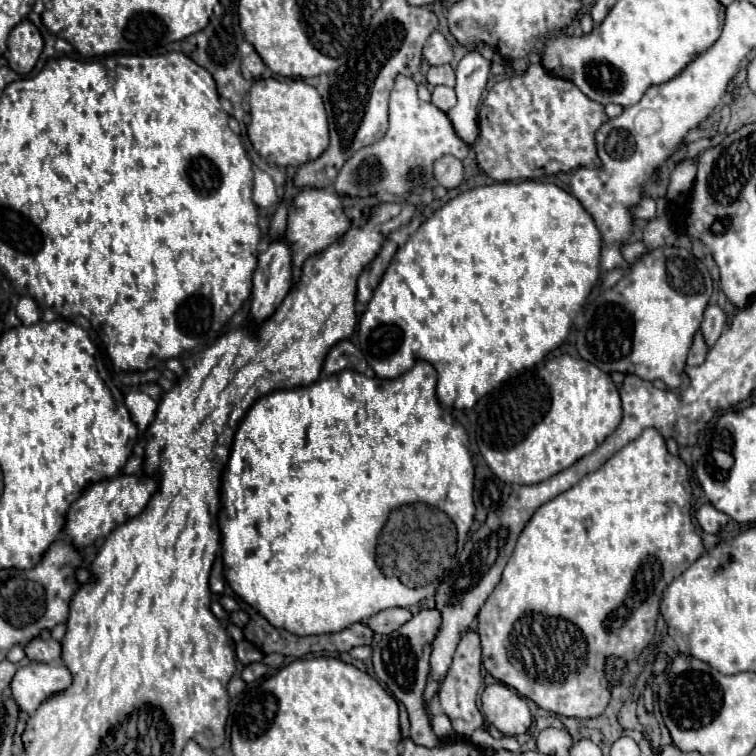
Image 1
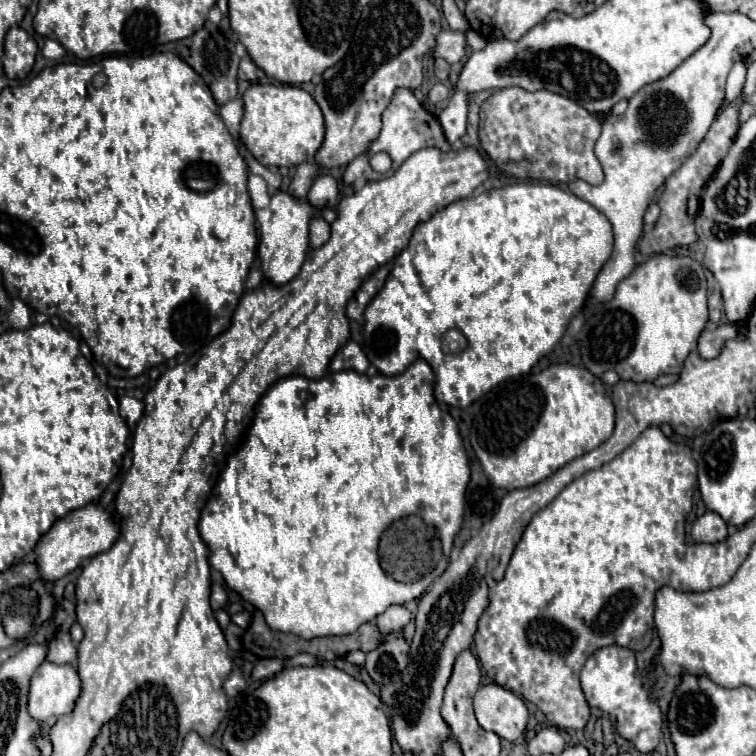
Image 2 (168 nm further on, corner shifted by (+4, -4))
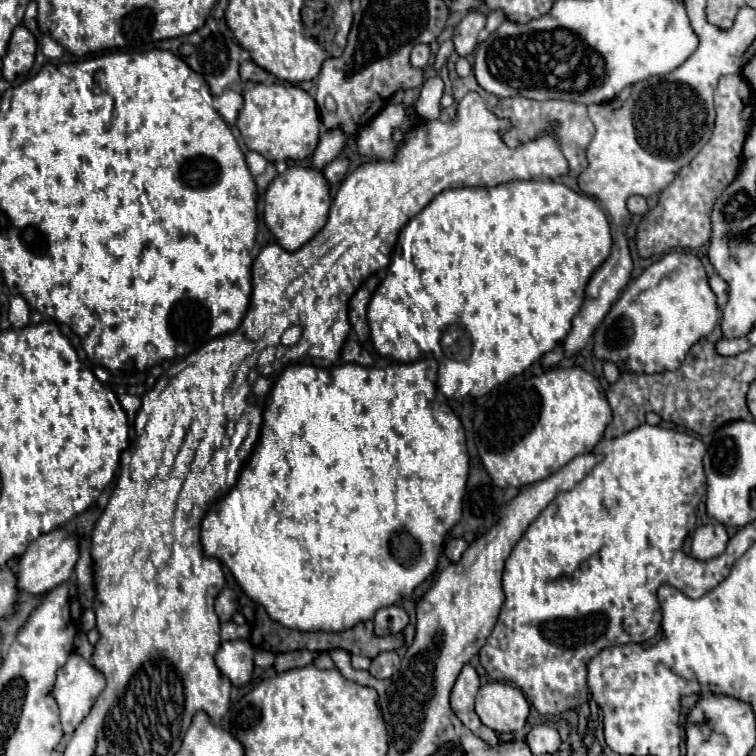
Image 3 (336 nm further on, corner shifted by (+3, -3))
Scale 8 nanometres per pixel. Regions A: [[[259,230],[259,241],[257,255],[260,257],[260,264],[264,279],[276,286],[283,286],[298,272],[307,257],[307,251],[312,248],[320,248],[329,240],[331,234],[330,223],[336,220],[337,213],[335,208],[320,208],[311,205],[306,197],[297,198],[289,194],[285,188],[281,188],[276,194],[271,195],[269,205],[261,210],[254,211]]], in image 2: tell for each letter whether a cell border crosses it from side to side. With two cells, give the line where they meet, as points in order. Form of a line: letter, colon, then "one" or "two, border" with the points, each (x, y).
A: two, border (329, 223), (319, 216), (309, 223), (310, 248)

